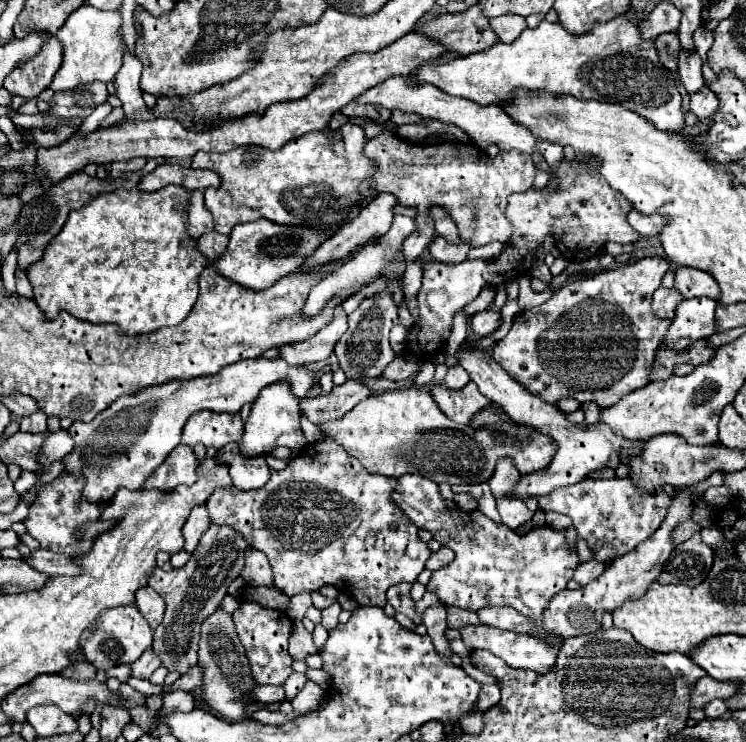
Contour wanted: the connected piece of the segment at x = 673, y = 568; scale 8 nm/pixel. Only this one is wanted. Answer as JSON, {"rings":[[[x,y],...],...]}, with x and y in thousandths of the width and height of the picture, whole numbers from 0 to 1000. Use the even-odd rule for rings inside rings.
{"rings":[[[933,718],[898,745],[882,783],[885,788],[936,788],[949,778],[954,759],[957,743]]]}

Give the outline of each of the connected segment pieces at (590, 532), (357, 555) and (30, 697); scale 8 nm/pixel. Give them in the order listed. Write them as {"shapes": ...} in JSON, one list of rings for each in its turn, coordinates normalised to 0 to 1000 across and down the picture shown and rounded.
{"shapes":[[[[783,646],[764,656],[751,656],[737,667],[721,670],[727,689],[748,689],[769,702],[777,724],[786,726],[799,756],[815,759],[818,753],[845,745],[855,732],[866,729],[891,699],[898,668],[890,662],[869,664],[839,646]]],[[[434,592],[434,594],[426,594],[426,597],[410,600],[394,619],[389,619],[389,624],[383,627],[383,632],[365,635],[362,637],[362,648],[354,656],[349,656],[349,659],[340,659],[340,662],[322,662],[316,656],[290,659],[284,664],[284,670],[279,670],[276,686],[279,686],[279,697],[282,697],[284,708],[306,708],[306,710],[316,713],[332,729],[335,737],[349,740],[359,751],[362,761],[365,761],[365,770],[367,770],[367,791],[375,794],[378,799],[383,799],[383,802],[391,805],[391,802],[399,802],[405,796],[426,796],[432,788],[448,788],[456,799],[461,796],[461,799],[472,802],[480,810],[480,815],[485,815],[485,818],[517,818],[517,796],[525,788],[534,788],[539,783],[555,786],[560,780],[560,775],[568,770],[568,761],[571,761],[574,751],[579,748],[579,743],[574,740],[574,735],[568,729],[563,729],[560,710],[555,705],[550,705],[547,697],[542,697],[542,691],[523,675],[528,654],[531,654],[528,643],[515,643],[515,640],[499,640],[499,637],[493,637],[483,627],[483,621],[477,616],[466,613],[450,594]]],[[[54,910],[48,915],[43,915],[38,923],[29,923],[27,929],[21,929],[21,934],[13,934],[13,939],[5,939],[3,945],[3,956],[5,961],[11,961],[11,966],[16,966],[16,972],[35,972],[35,961],[38,956],[48,953],[48,950],[75,950],[88,961],[99,961],[99,958],[110,958],[113,947],[118,939],[126,939],[131,950],[147,950],[155,953],[158,947],[158,934],[145,934],[142,923],[137,923],[134,918],[99,918],[99,915],[86,915],[80,910]]]]}

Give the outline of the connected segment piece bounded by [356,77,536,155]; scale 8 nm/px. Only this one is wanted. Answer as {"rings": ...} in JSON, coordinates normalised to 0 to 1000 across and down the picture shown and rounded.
{"rings":[[[523,104],[520,109],[512,109],[509,115],[488,123],[477,139],[488,142],[488,139],[496,139],[496,142],[512,142],[523,150],[528,147],[536,147],[542,152],[560,152],[563,158],[568,160],[587,160],[592,166],[609,166],[614,168],[617,174],[622,174],[627,179],[627,185],[643,198],[643,201],[651,201],[657,195],[668,195],[673,204],[684,204],[684,201],[694,201],[700,206],[708,206],[713,209],[718,204],[718,185],[710,179],[710,174],[705,174],[702,168],[697,166],[689,166],[686,158],[673,147],[673,144],[665,144],[665,142],[657,142],[657,144],[643,144],[638,142],[635,136],[627,136],[622,131],[606,131],[606,128],[598,128],[595,123],[590,123],[587,117],[582,115],[563,115],[563,117],[552,117],[547,115],[550,106],[547,104]]]}

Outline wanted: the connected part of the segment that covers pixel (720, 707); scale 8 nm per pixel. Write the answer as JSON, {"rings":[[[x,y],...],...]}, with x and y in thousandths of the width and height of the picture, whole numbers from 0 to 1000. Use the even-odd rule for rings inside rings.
{"rings":[[[957,942],[957,945],[952,945],[952,950],[946,950],[946,953],[944,953],[944,961],[946,961],[946,966],[949,966],[949,969],[968,966],[973,958],[976,958],[976,956],[973,956],[973,947],[971,947],[971,945],[965,945],[965,942]]]}

